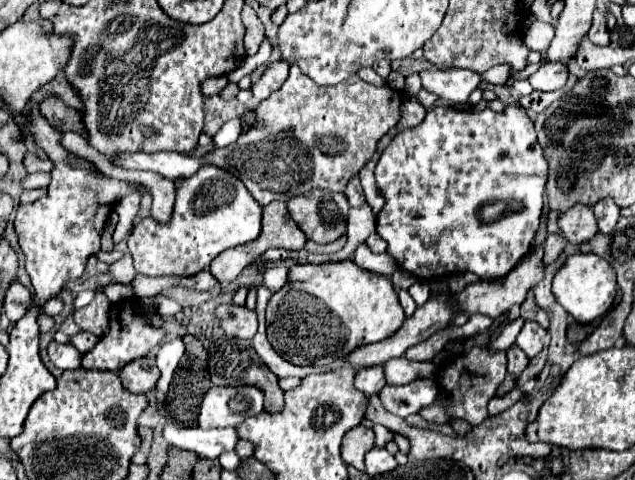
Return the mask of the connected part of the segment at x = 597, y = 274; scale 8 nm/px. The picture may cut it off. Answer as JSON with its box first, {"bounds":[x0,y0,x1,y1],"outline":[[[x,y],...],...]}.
{"bounds":[552,253,616,323],"outline":[[[578,253],[570,255],[566,263],[558,269],[552,291],[558,299],[558,303],[578,321],[578,323],[590,323],[604,313],[610,311],[614,297],[616,297],[616,273],[610,267],[610,263],[594,253]]]}

